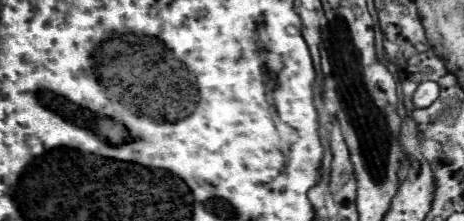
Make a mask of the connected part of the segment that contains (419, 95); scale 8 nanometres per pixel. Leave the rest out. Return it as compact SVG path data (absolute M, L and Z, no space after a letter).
M427 80L427 82L421 82L419 88L415 90L413 104L417 108L427 108L427 106L431 106L437 100L437 96L439 96L439 84Z

